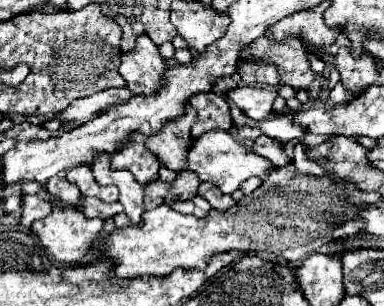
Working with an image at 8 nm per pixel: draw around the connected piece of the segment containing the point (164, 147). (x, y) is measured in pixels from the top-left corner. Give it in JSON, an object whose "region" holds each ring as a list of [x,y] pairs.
{"region":[[[192,106],[180,118],[174,118],[162,126],[158,134],[146,138],[146,148],[154,152],[160,162],[164,162],[170,170],[184,170],[184,154],[188,154],[188,142],[192,142],[190,128],[196,122],[196,110]]]}

